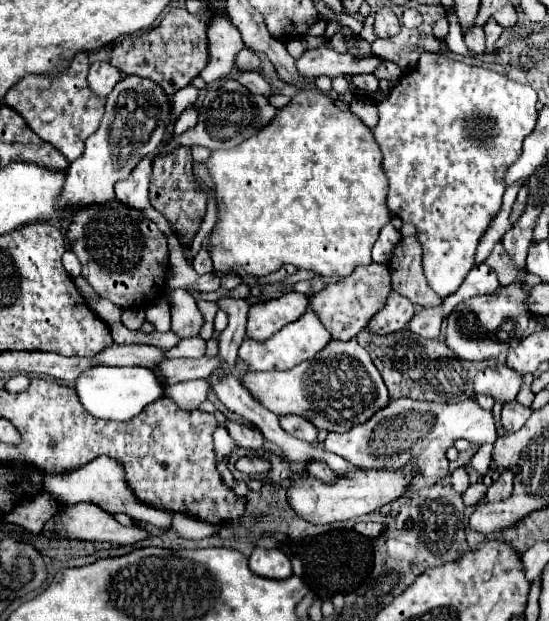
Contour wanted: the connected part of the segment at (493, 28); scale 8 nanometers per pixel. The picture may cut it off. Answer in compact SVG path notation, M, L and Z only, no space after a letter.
M488 21L484 25L484 31L486 31L486 53L492 53L492 45L496 43L496 39L502 35L502 27L496 23L496 21Z

